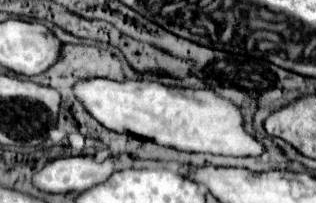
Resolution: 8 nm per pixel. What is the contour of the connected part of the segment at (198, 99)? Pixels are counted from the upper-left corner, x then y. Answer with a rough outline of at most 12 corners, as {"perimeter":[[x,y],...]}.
{"perimeter":[[78,80],[114,132],[186,152],[258,156],[240,110],[210,90]]}

